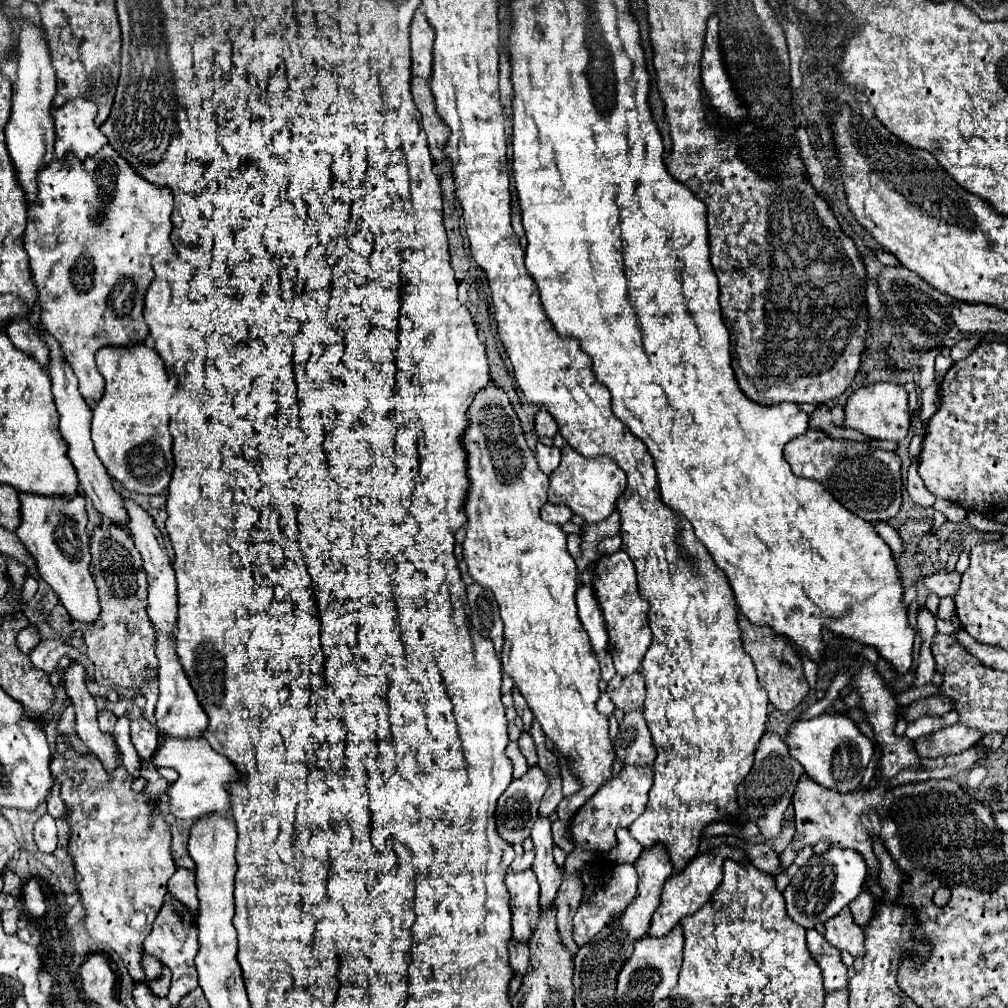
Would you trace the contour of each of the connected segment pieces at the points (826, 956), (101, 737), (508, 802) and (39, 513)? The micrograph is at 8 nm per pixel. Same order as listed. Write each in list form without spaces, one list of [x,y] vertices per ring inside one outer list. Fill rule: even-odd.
[[[814,928],[808,930],[806,940],[808,940],[808,950],[812,958],[822,970],[824,990],[834,992],[834,990],[844,988],[848,984],[848,974],[846,974],[848,968],[844,966],[840,958],[840,950],[832,948],[832,944],[828,944],[828,940],[822,934],[818,934]]]
[[[76,662],[70,664],[70,668],[66,670],[64,682],[66,682],[66,690],[70,700],[76,706],[76,736],[80,738],[80,742],[84,742],[104,764],[104,768],[108,768],[108,772],[112,772],[112,768],[116,768],[116,742],[112,738],[112,734],[104,734],[98,728],[98,720],[96,720],[96,704],[92,694],[86,690],[84,686],[86,674],[84,668]]]
[[[530,766],[528,772],[522,778],[514,778],[510,786],[504,790],[504,794],[498,798],[496,806],[496,828],[498,834],[508,842],[508,844],[522,844],[532,830],[532,824],[538,818],[538,806],[548,790],[548,776],[544,776],[544,770],[536,766]]]
[[[20,492],[20,526],[16,530],[30,556],[36,560],[40,578],[52,586],[68,614],[78,622],[94,622],[100,612],[96,586],[90,576],[90,550],[86,532],[86,500],[84,494],[72,498],[50,498]]]

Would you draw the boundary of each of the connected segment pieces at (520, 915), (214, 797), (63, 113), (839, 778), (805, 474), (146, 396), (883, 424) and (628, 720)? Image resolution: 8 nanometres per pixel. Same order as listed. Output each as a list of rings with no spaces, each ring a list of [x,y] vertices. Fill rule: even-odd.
[[[532,870],[520,874],[506,874],[506,888],[510,892],[510,910],[512,910],[512,938],[516,942],[528,942],[536,930],[540,918],[538,906],[538,880]]]
[[[160,736],[156,756],[180,760],[180,776],[170,788],[170,812],[176,818],[200,820],[204,816],[230,810],[232,802],[228,796],[228,784],[232,784],[240,774],[236,772],[236,766],[226,756],[220,756],[206,740],[174,740]]]
[[[86,98],[72,100],[62,108],[52,110],[56,128],[56,158],[62,160],[68,152],[72,152],[80,160],[84,160],[86,156],[94,156],[104,144],[108,144],[106,136],[94,124],[96,114],[96,104]]]
[[[820,714],[806,722],[794,722],[788,730],[786,744],[790,754],[804,766],[806,774],[824,788],[852,792],[860,786],[864,772],[874,756],[874,744],[860,728],[842,714]]]
[[[808,428],[802,436],[790,440],[784,456],[792,472],[800,478],[810,478],[826,486],[826,490],[848,510],[868,522],[886,522],[894,518],[902,504],[900,458],[894,452],[874,450],[864,442],[834,440],[820,430]]]
[[[134,344],[132,348],[100,348],[100,352],[96,352],[96,366],[106,380],[104,396],[96,404],[92,418],[92,440],[98,458],[106,466],[108,474],[120,484],[124,484],[124,488],[138,494],[164,492],[174,472],[172,436],[168,430],[168,402],[174,390],[168,384],[168,372],[164,368],[164,362],[160,360],[154,348],[146,348],[146,344]]]
[[[876,382],[870,386],[864,386],[856,390],[846,406],[844,406],[844,426],[858,430],[860,434],[868,438],[878,438],[878,440],[892,440],[900,442],[908,436],[910,428],[910,414],[908,414],[908,392],[892,382]]]
[[[630,712],[620,722],[620,732],[614,742],[616,758],[624,766],[652,766],[656,758],[656,748],[648,732],[642,712]]]

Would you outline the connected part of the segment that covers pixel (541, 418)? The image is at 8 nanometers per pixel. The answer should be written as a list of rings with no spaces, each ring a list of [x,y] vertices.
[[[540,408],[540,412],[536,414],[536,432],[538,436],[548,436],[554,438],[554,434],[558,432],[558,424],[552,416],[548,416],[548,412],[544,408]]]

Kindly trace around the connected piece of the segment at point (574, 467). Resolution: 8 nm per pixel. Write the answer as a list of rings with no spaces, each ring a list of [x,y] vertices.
[[[564,446],[560,466],[550,476],[548,502],[566,504],[574,514],[582,516],[586,524],[598,524],[614,512],[616,498],[624,492],[624,488],[626,488],[626,476],[608,456],[586,460],[570,446]]]

